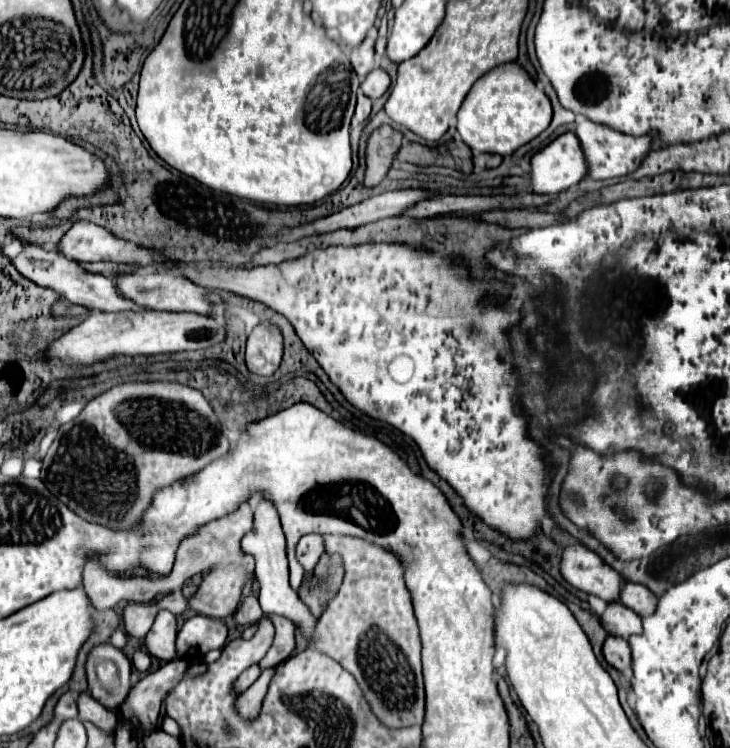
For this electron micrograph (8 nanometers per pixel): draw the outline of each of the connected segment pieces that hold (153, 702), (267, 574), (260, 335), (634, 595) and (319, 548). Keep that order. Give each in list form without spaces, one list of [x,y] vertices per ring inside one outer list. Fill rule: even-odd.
[[[170,661],[158,671],[140,679],[136,685],[132,685],[128,699],[121,705],[122,717],[132,720],[133,716],[144,731],[152,731],[152,727],[156,727],[156,719],[160,715],[160,705],[164,697],[182,680],[187,669],[188,661]]]
[[[266,497],[256,501],[254,507],[254,529],[242,537],[242,549],[256,559],[256,579],[260,583],[260,605],[264,613],[276,613],[282,617],[288,617],[294,625],[300,627],[306,639],[312,637],[316,617],[310,615],[310,609],[300,601],[298,593],[290,589],[288,583],[288,559],[286,559],[286,541],[280,527],[278,511],[274,503]]]
[[[260,323],[248,335],[246,365],[252,373],[272,375],[282,361],[282,333],[272,323]]]
[[[626,583],[622,587],[620,601],[626,607],[630,607],[632,611],[636,611],[640,617],[652,615],[656,611],[656,605],[658,605],[658,597],[648,587],[638,585],[638,583]]]
[[[313,533],[302,536],[295,548],[296,558],[305,571],[314,569],[324,552],[322,537]]]

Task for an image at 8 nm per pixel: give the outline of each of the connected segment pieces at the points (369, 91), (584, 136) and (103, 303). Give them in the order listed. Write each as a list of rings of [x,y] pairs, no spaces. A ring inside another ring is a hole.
[[[380,67],[372,69],[372,71],[368,73],[368,77],[364,79],[364,83],[362,83],[362,91],[364,91],[370,99],[382,97],[388,87],[390,87],[390,75],[388,75],[384,69],[380,69]]]
[[[582,119],[578,123],[576,135],[582,143],[582,149],[588,161],[588,175],[592,179],[612,179],[612,177],[630,175],[632,171],[636,171],[636,167],[642,163],[642,159],[652,149],[652,135],[640,135],[640,137],[624,135],[620,131],[614,131],[608,125],[594,123],[590,119]]]
[[[26,243],[26,245],[22,245],[22,251],[10,259],[10,263],[16,267],[16,271],[20,275],[34,281],[36,285],[54,289],[56,293],[60,293],[70,303],[82,305],[90,311],[142,311],[142,307],[128,301],[126,297],[122,297],[116,291],[116,283],[112,277],[104,277],[102,273],[90,273],[80,263],[68,261],[64,255],[60,255],[56,251],[46,251],[38,245]]]

